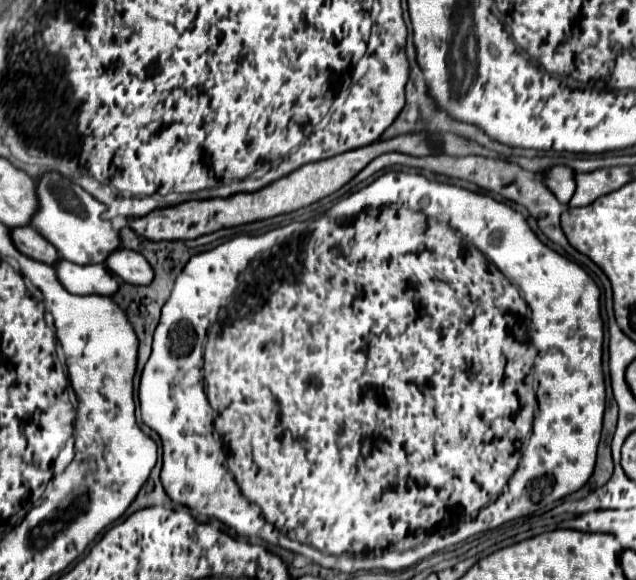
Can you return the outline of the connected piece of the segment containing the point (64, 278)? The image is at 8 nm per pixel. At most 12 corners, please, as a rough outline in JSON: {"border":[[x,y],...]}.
{"border":[[105,264],[55,268],[73,294],[111,296],[119,278]]}

